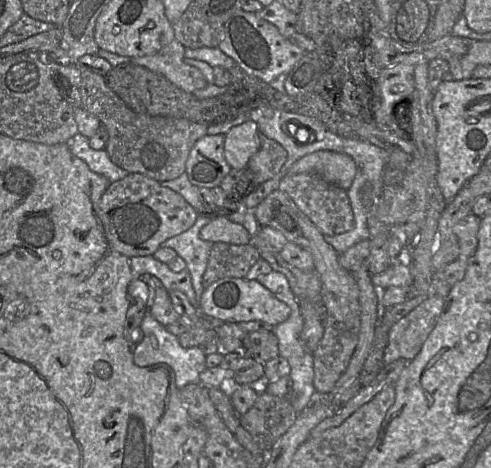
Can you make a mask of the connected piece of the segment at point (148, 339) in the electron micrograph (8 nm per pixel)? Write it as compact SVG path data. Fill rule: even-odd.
M149 312L143 318L140 329L143 332L143 339L132 349L133 362L139 367L148 367L156 364L167 364L174 372L175 385L178 389L190 383L199 383L199 375L205 369L206 355L200 347L184 348L180 345L177 336L170 333L166 327L161 325Z

